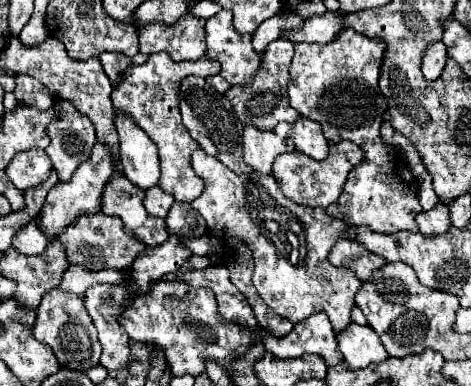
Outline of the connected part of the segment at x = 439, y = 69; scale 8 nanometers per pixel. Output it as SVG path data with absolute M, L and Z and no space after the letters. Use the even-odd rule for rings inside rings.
M439 41L427 47L421 71L427 79L437 79L443 73L445 63L447 63L447 51L445 51L445 45Z

